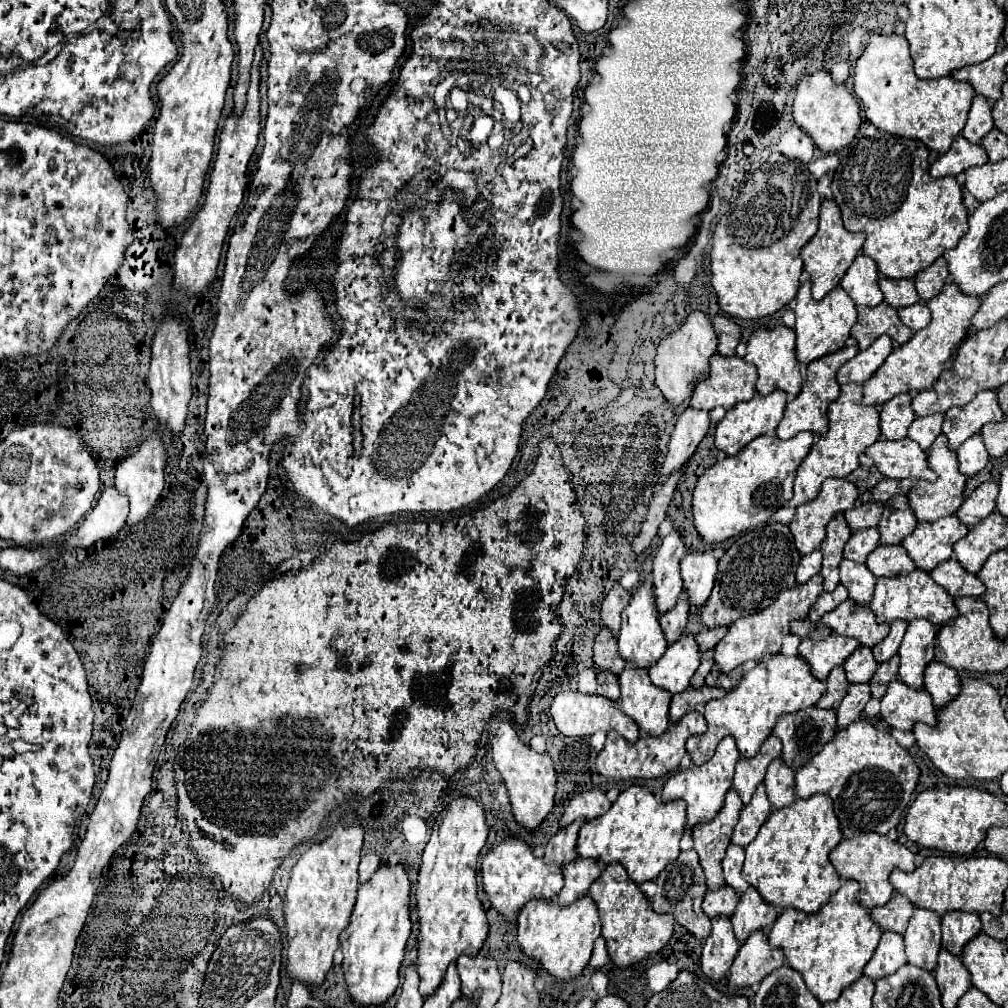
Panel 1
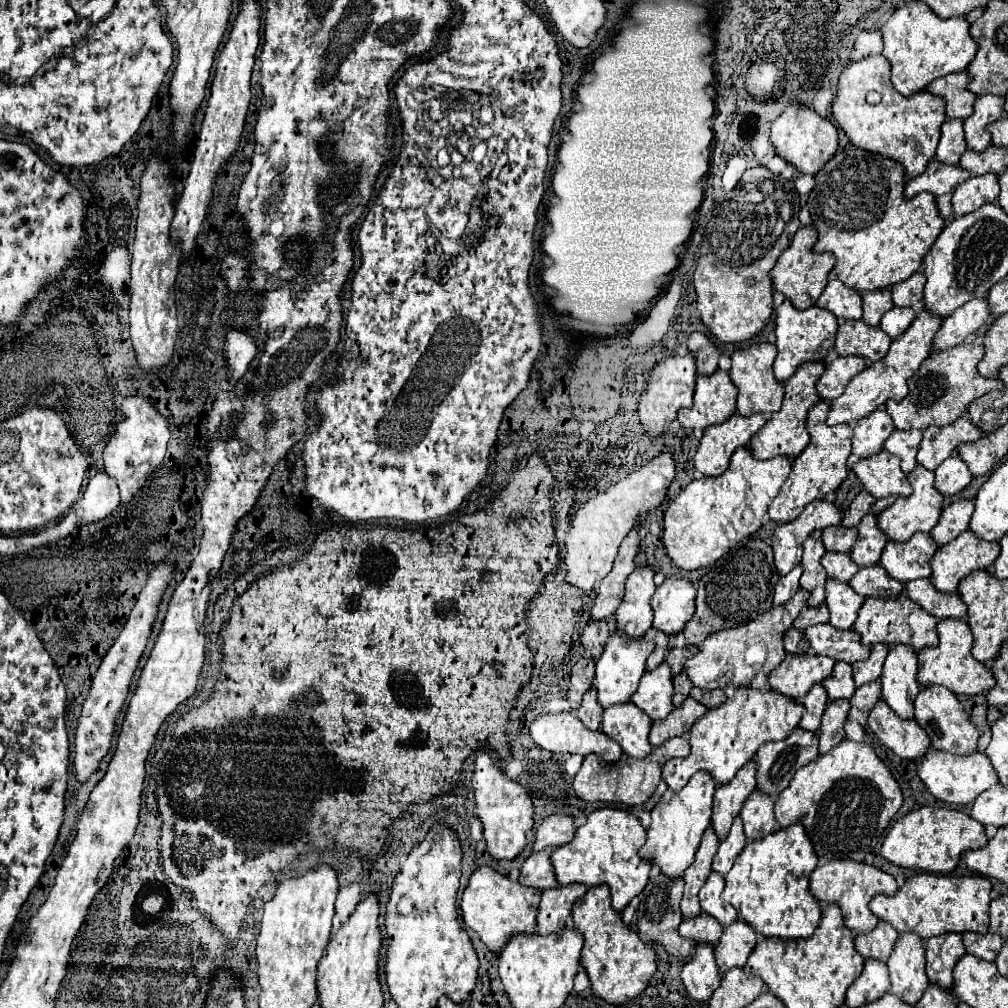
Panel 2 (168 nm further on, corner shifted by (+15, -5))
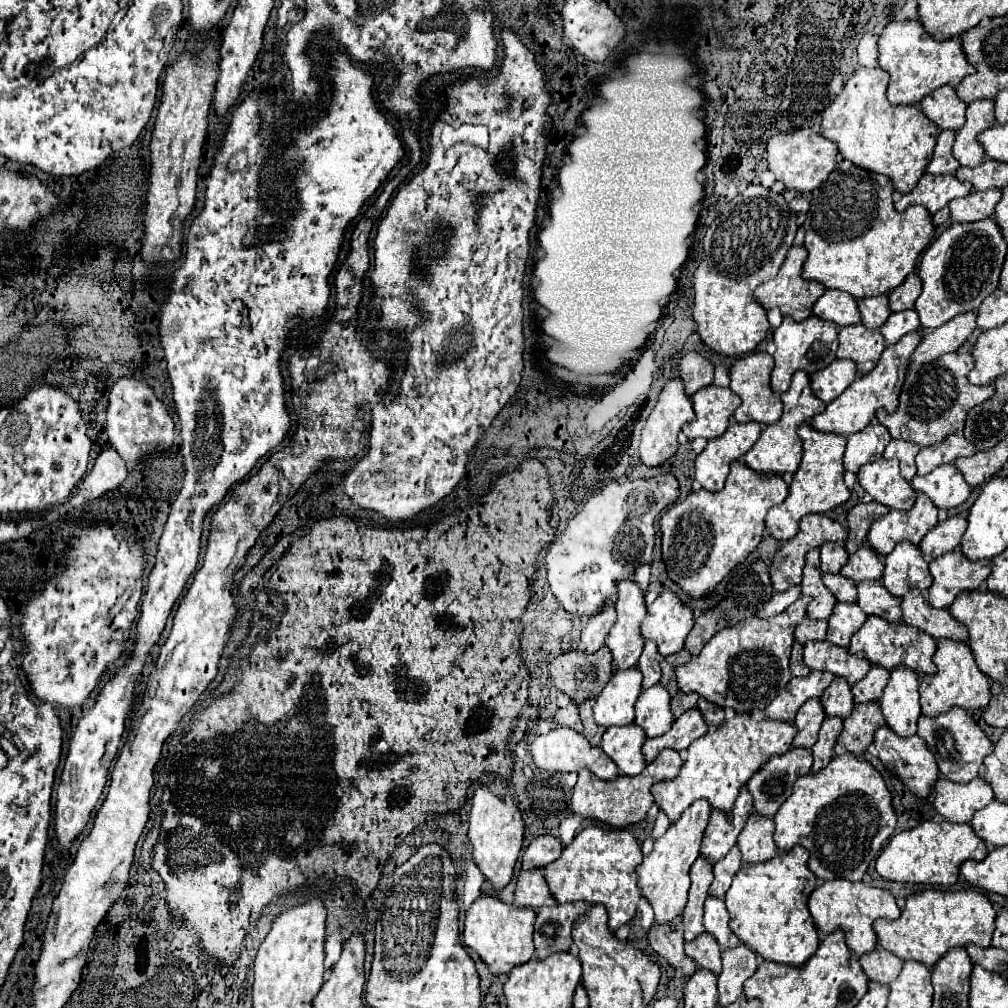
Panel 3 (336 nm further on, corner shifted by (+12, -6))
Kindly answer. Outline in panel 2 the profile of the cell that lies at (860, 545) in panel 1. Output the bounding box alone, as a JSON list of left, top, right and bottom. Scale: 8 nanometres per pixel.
[820,552,860,584]

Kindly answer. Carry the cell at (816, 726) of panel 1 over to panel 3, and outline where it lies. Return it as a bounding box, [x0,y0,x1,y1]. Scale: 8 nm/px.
[747,747,813,817]

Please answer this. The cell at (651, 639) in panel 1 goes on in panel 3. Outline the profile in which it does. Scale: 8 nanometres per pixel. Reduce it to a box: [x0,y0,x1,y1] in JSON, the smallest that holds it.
[593,667,641,727]

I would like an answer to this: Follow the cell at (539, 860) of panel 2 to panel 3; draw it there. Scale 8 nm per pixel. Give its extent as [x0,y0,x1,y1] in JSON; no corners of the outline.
[515,869,555,909]

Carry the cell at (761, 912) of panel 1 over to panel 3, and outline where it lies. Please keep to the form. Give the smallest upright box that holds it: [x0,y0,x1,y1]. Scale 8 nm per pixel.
[719,943,757,1005]

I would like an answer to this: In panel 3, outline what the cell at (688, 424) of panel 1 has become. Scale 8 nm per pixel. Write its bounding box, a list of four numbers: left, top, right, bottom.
[547,473,679,617]

